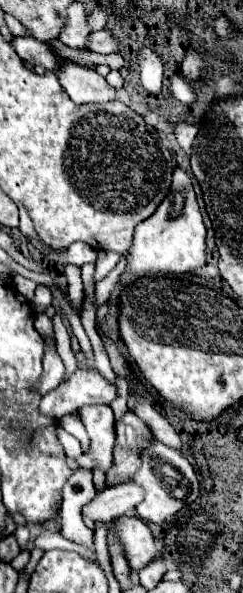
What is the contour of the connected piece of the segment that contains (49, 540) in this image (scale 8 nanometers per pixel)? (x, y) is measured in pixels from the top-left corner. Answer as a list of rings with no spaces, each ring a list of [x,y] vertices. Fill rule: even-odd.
[[[44,531],[42,535],[38,535],[38,537],[36,537],[36,547],[44,549],[44,551],[50,551],[50,549],[75,551],[87,559],[92,559],[93,561],[96,560],[95,554],[89,552],[86,547],[76,545],[76,543],[72,543],[72,541],[66,541],[60,533],[50,533],[50,531]]]

